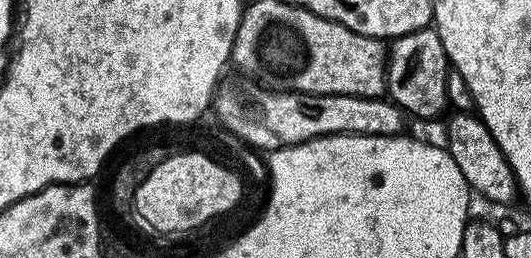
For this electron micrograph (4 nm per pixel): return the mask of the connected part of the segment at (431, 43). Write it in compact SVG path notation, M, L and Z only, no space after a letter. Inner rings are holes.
M437 29L408 32L389 43L388 65L384 71L386 94L390 101L396 103L407 115L438 118L448 110L448 76L451 69L450 58L444 52L444 44Z

